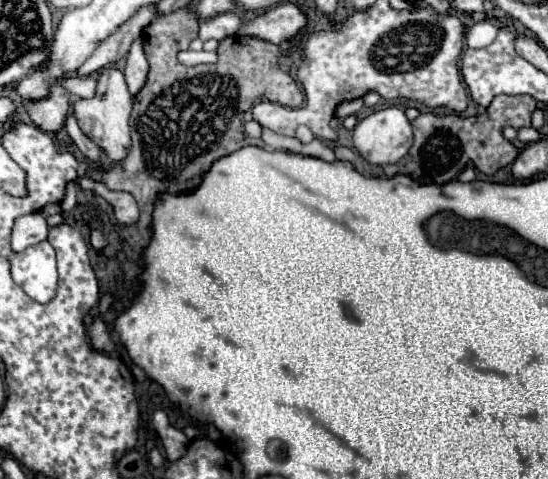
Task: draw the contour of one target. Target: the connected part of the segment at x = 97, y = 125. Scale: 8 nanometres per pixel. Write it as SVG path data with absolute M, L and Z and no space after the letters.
M107 67L105 71L101 71L97 81L97 95L93 99L77 99L73 103L73 111L81 131L89 139L93 139L93 143L97 143L97 147L101 147L113 163L123 163L131 147L129 117L133 111L133 95L127 91L123 73L115 67Z

